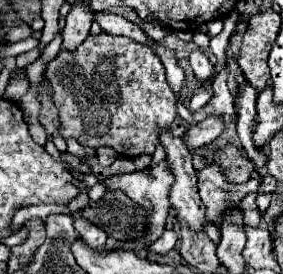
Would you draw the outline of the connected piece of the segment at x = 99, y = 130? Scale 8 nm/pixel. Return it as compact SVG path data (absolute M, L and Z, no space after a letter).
M101 32L97 36L87 36L73 52L61 50L45 70L45 78L51 86L51 100L59 110L59 134L63 138L75 138L81 146L109 146L121 156L135 158L139 154L153 154L159 144L161 130L169 130L177 116L179 96L171 90L165 80L165 68L157 54L131 38L113 36Z

